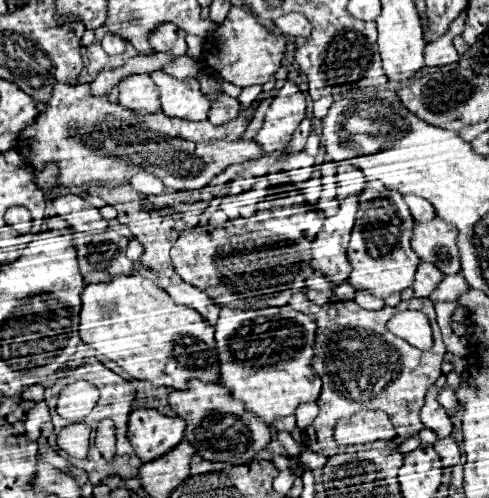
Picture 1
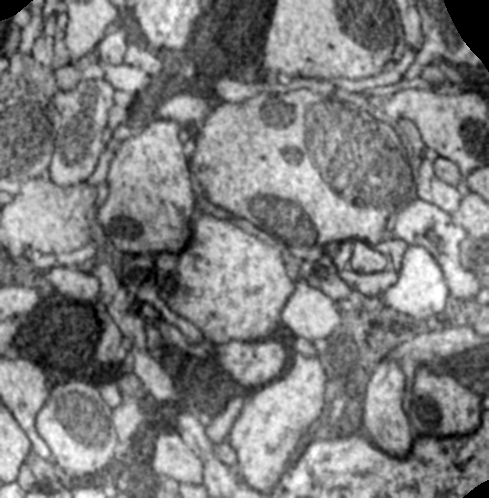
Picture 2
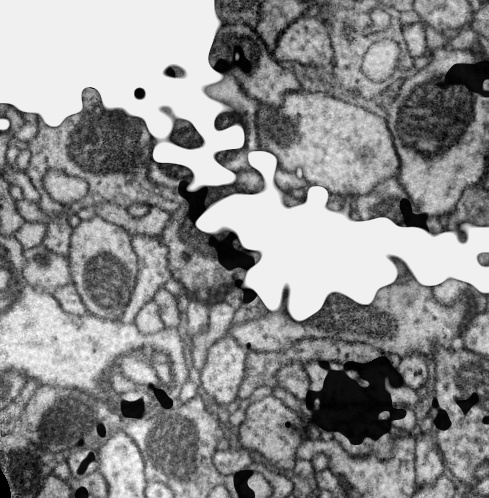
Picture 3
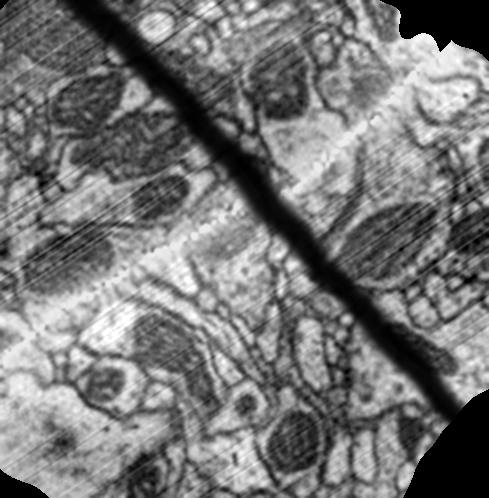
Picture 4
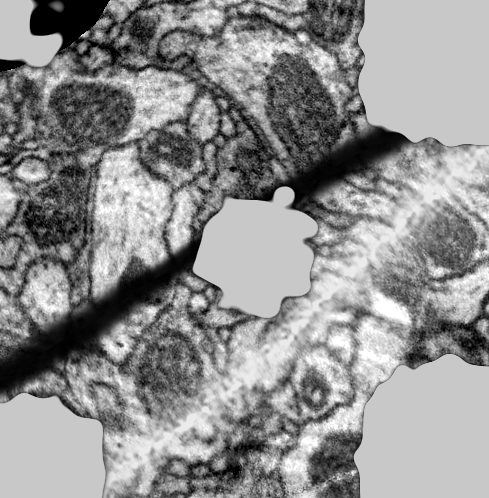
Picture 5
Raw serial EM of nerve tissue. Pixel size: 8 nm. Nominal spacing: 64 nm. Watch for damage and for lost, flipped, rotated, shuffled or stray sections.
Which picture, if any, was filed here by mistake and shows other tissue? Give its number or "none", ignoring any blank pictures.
2

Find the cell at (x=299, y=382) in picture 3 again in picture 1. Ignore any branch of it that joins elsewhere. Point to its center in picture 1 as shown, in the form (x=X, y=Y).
(x=222, y=112)

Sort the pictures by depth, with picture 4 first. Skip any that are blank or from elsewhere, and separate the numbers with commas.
4, 5, 1, 3

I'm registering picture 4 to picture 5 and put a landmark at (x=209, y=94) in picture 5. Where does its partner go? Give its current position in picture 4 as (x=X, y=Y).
(x=347, y=168)

